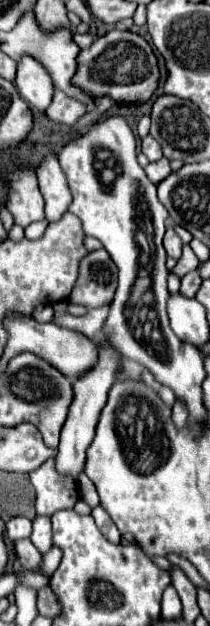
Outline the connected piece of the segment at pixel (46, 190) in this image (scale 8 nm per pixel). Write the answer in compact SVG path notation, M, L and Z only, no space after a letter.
M49 151L39 163L37 177L39 177L41 195L45 199L45 217L47 221L57 221L71 203L71 191L65 173L61 171L59 159L53 151Z

